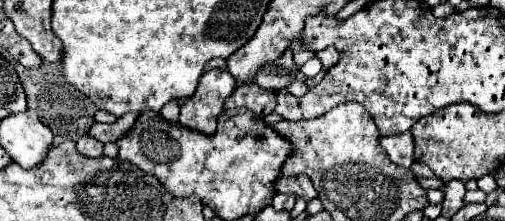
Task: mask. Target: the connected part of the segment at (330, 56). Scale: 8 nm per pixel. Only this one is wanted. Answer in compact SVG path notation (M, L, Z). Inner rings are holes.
M331 46L331 49L323 50L323 53L316 53L316 56L323 64L322 68L325 71L328 71L330 68L332 68L340 58L339 52L333 46Z

